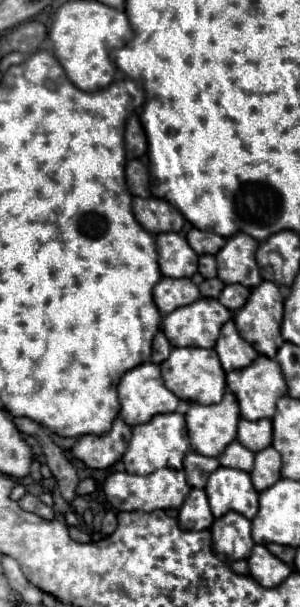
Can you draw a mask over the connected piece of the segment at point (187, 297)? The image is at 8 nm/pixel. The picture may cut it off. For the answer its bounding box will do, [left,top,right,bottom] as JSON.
[154,277,200,315]

